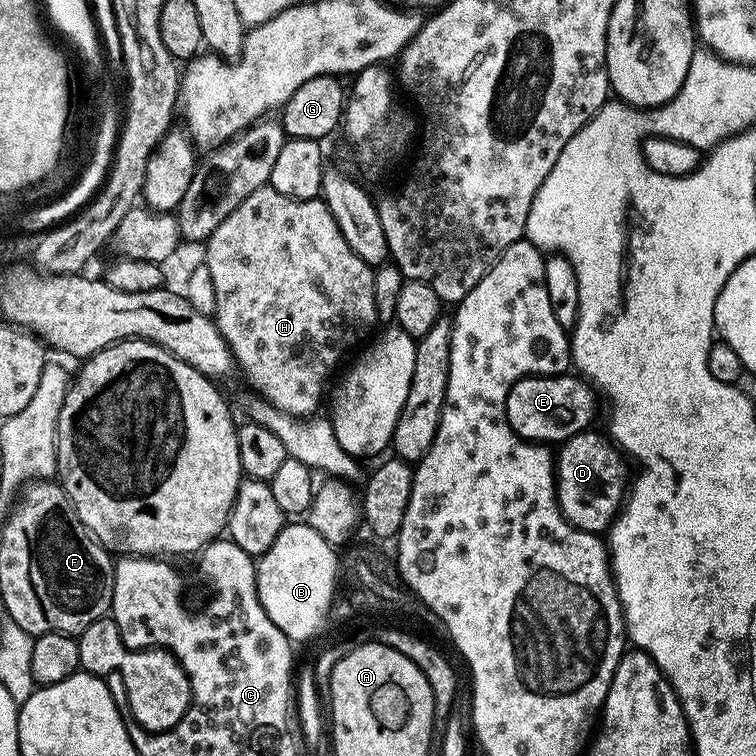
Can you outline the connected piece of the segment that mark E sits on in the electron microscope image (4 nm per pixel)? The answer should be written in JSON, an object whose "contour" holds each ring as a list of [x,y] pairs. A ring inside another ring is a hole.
{"contour":[[[576,374],[558,376],[523,376],[508,391],[506,418],[523,440],[559,445],[574,434],[585,431],[596,408],[597,393],[589,381]]]}

